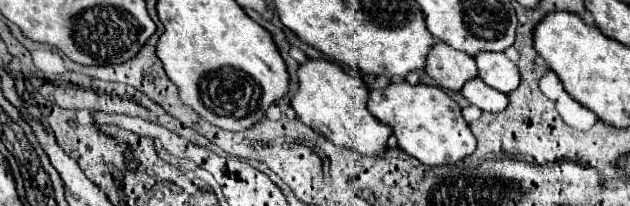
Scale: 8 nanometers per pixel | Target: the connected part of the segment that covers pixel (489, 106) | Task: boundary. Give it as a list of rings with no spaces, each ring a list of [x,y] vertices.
[[[481,78],[467,80],[461,88],[461,94],[469,100],[469,104],[487,110],[487,112],[501,112],[507,106],[507,96],[491,86],[487,86]]]

